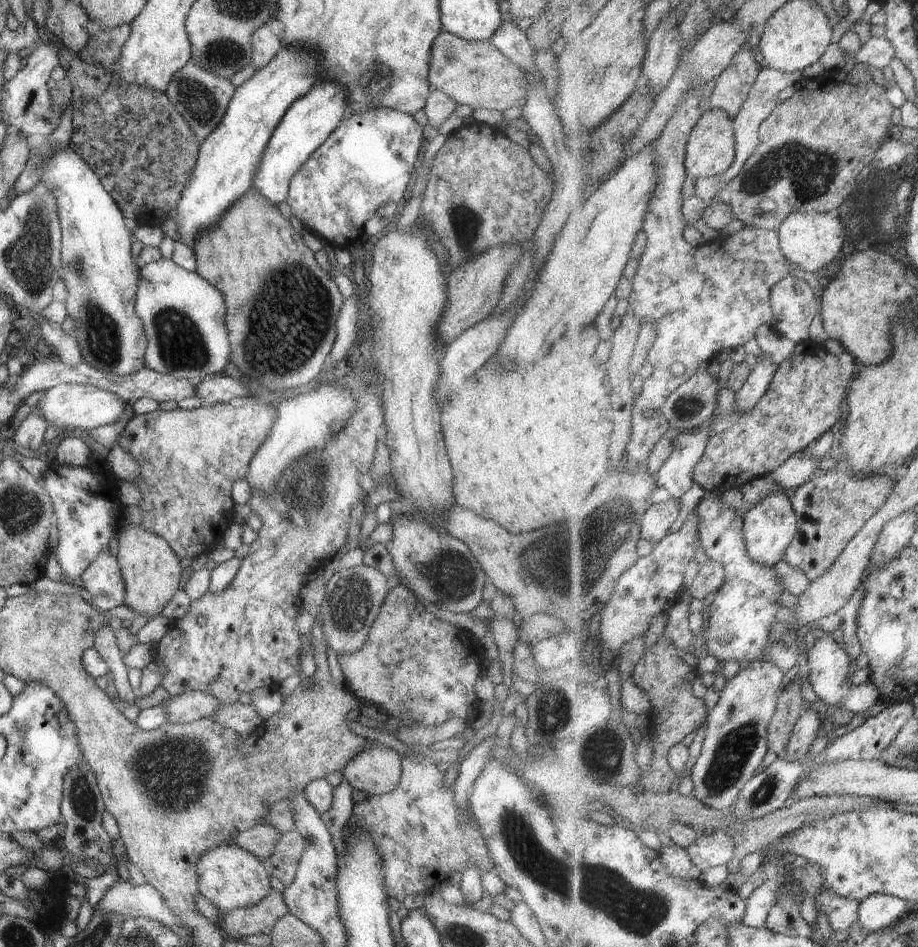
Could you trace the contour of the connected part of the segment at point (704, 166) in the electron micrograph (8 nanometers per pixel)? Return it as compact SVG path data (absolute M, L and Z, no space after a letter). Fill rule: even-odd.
M711 108L703 113L693 127L686 153L688 176L700 179L723 174L736 160L736 134L734 119L723 109Z

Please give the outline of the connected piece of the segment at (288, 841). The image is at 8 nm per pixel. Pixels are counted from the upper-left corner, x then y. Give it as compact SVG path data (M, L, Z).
M297 829L285 831L277 839L272 854L268 857L272 862L271 875L280 880L286 887L294 877L299 857L304 851L306 840Z

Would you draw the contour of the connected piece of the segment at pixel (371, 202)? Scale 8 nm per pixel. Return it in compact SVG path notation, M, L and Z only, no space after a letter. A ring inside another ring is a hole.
M377 107L369 109L368 111L345 114L337 125L337 128L335 128L333 132L330 132L329 136L309 153L309 156L303 161L303 164L300 164L295 174L289 179L288 191L284 201L291 207L292 215L295 216L309 232L321 236L323 240L326 240L327 244L333 247L347 248L355 241L361 239L363 236L363 224L365 224L366 220L374 216L374 212L379 206L385 204L385 202L406 198L407 194L405 188L407 188L407 184L409 184L409 180L411 180L411 172L413 172L413 168L415 168L415 160L417 160L417 154L419 154L419 148L421 148L421 140L423 138L421 129L422 126L415 122L412 115L389 107Z

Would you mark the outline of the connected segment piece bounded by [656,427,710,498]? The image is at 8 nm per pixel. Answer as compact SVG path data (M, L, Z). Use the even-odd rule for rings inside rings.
M701 427L694 432L689 432L687 429L673 430L671 434L674 442L672 451L667 462L665 462L658 472L656 484L659 487L665 488L671 497L678 498L679 496L683 496L686 489L691 488L691 483L694 482L695 468L700 458L705 454L710 434L707 427Z

